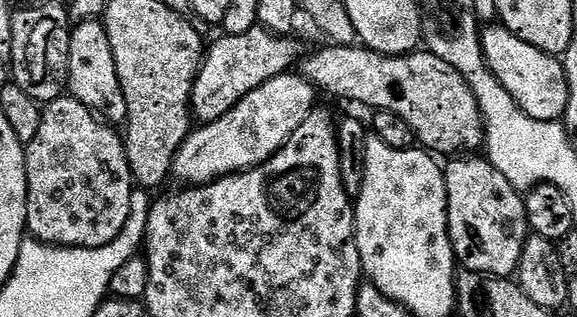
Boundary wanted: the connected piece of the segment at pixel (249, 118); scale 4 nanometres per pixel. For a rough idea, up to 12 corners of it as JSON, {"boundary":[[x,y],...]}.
{"boundary":[[276,76],[191,130],[171,178],[207,185],[264,163],[315,108]]}

